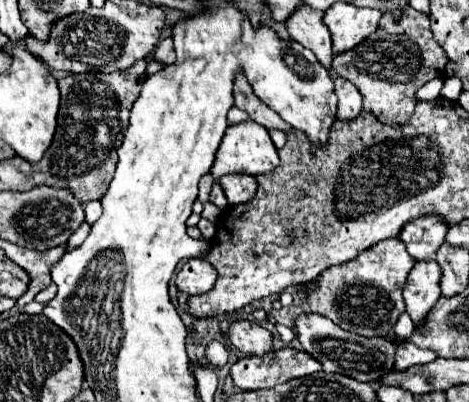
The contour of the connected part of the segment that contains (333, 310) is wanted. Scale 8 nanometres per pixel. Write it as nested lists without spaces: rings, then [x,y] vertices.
[[[398,237],[384,239],[362,251],[356,259],[322,271],[314,279],[314,287],[306,293],[306,299],[314,313],[332,319],[344,331],[362,337],[386,337],[404,313],[402,289],[412,267],[414,259],[408,255],[406,245]]]

